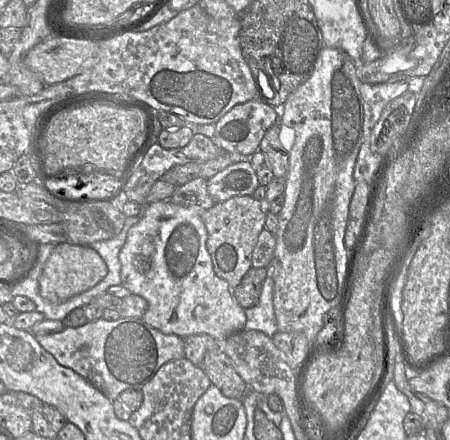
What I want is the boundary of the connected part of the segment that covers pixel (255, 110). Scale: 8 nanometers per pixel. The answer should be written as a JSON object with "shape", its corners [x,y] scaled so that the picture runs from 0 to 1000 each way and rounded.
{"shape":[[[580,223],[527,236],[480,277],[471,316],[498,343],[562,352],[618,252]]]}

